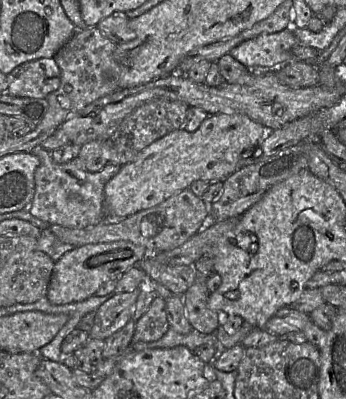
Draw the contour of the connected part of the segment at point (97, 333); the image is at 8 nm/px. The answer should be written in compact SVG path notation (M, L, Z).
M138 288L132 292L114 294L104 302L95 313L89 338L106 340L122 329L133 319L139 293L140 289Z

